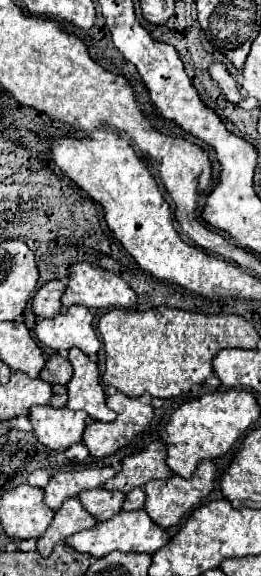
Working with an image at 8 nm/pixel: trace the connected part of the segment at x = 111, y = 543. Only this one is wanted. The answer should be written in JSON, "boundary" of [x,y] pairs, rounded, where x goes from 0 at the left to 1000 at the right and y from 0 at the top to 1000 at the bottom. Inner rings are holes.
{"boundary":[[[544,884],[544,887],[475,887],[475,891],[452,891],[444,898],[414,901],[414,905],[391,905],[375,908],[360,918],[345,922],[307,922],[307,925],[284,925],[253,936],[253,943],[314,960],[337,960],[337,964],[360,964],[360,967],[398,967],[429,957],[513,957],[513,960],[590,960],[605,957],[621,946],[636,946],[651,939],[651,929],[636,925],[636,918],[621,918],[613,911],[598,911],[575,894]]]}

